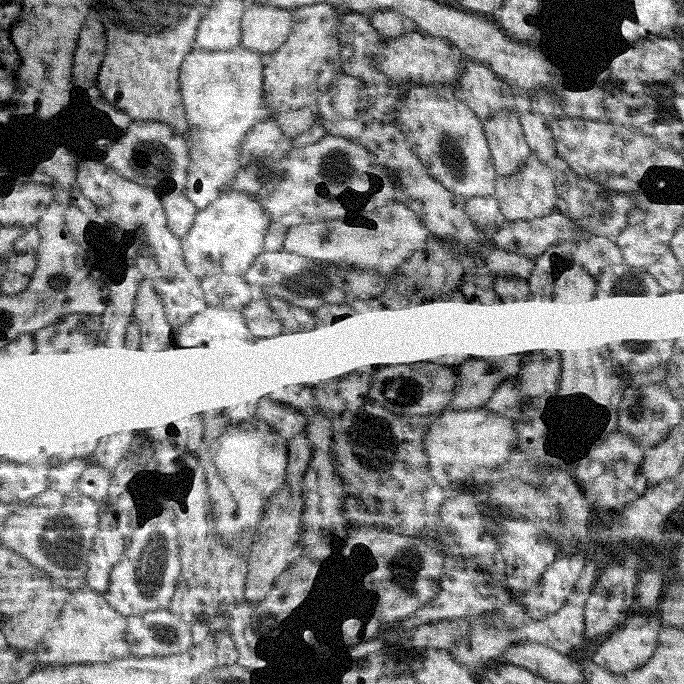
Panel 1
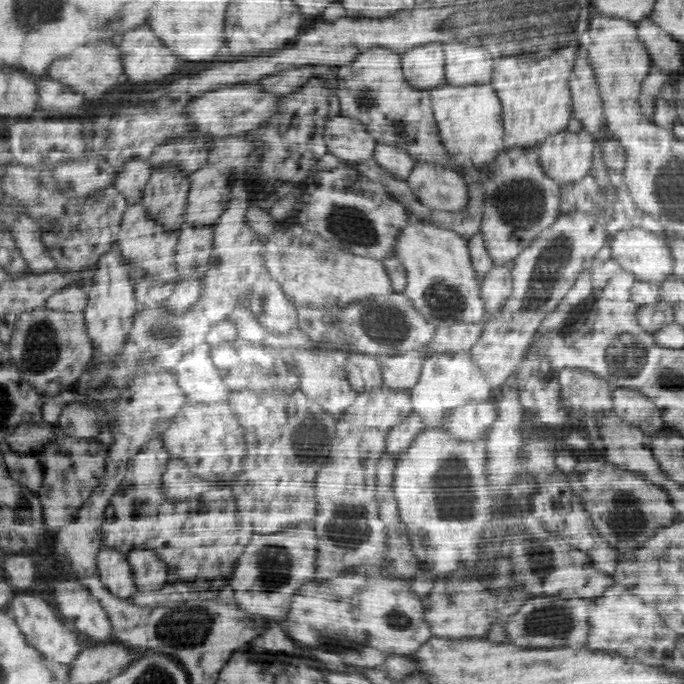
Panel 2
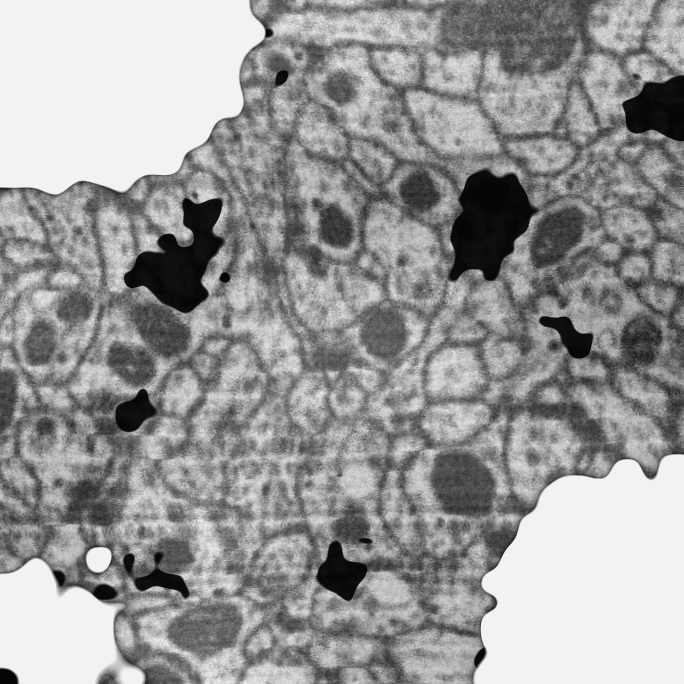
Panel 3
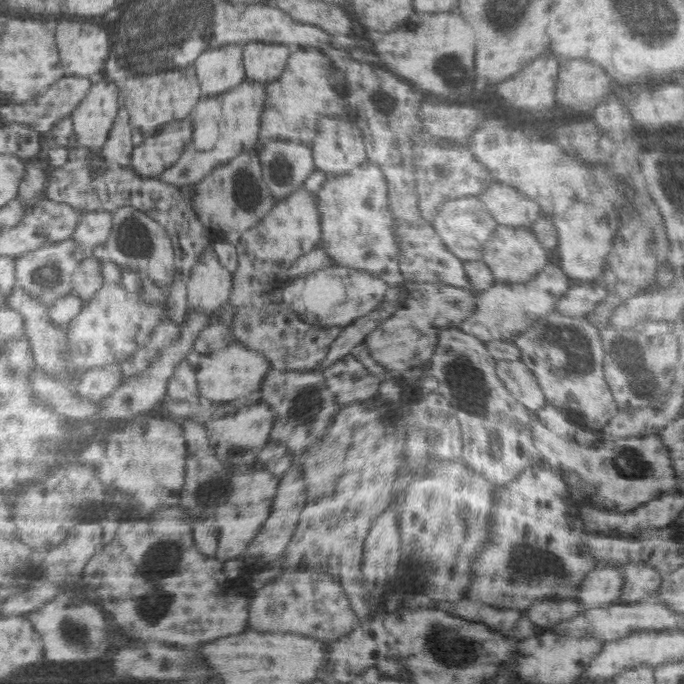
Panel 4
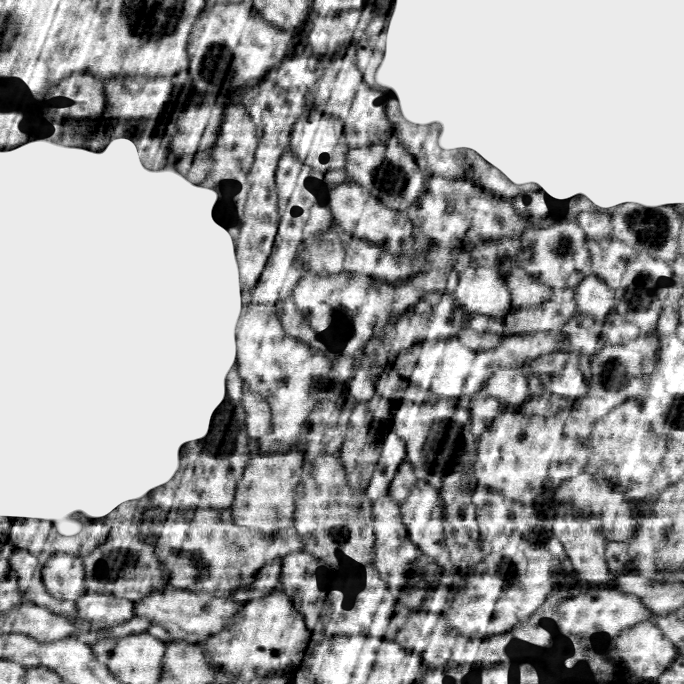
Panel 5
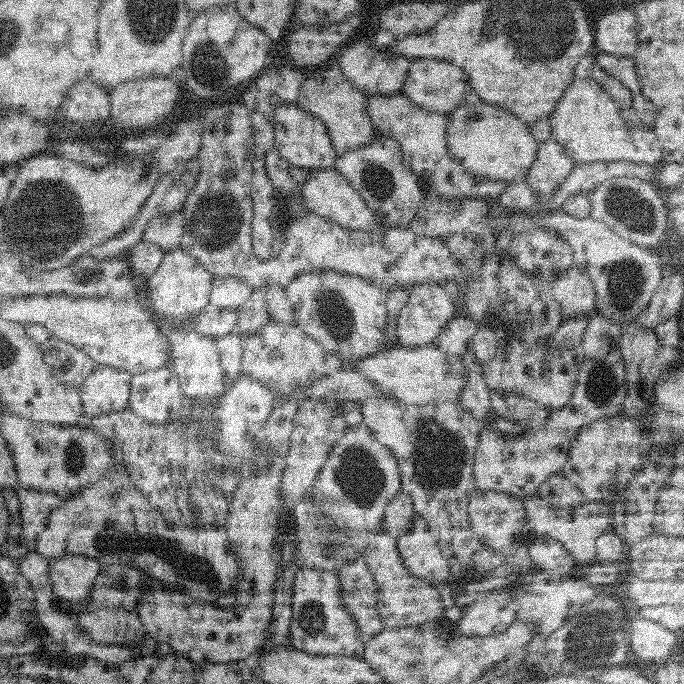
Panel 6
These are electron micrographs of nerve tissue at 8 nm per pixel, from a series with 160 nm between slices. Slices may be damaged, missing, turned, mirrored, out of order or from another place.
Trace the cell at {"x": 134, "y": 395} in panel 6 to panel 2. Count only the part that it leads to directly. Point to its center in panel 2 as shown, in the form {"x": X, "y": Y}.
{"x": 202, "y": 381}

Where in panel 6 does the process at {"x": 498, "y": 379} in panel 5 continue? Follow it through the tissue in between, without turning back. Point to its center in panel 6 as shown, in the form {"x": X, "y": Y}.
{"x": 505, "y": 404}

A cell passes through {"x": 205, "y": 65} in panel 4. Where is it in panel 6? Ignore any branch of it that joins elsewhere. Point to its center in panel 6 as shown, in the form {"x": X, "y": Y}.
{"x": 438, "y": 86}

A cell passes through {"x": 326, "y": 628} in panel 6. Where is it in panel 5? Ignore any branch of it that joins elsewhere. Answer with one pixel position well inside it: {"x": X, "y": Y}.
{"x": 305, "y": 581}

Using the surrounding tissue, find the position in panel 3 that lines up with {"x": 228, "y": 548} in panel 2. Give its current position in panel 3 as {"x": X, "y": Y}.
{"x": 236, "y": 548}

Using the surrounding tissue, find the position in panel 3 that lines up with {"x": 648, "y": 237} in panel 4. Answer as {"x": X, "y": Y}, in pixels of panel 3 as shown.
{"x": 49, "y": 210}

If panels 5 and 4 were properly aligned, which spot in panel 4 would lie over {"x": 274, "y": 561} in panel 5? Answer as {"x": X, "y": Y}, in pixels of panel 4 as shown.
{"x": 399, "y": 548}

